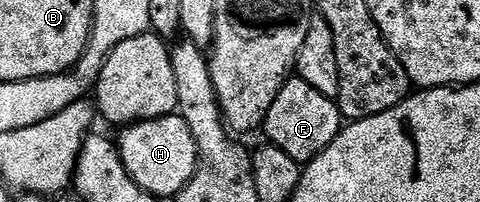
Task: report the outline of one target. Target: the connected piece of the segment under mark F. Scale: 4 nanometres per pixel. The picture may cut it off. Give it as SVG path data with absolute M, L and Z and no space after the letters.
M290 79L278 91L278 99L274 99L270 111L266 115L262 126L262 133L265 133L267 140L278 146L290 159L301 163L312 161L334 139L340 134L342 118L339 104L333 98L322 95L322 91L314 91L310 83L299 79Z

